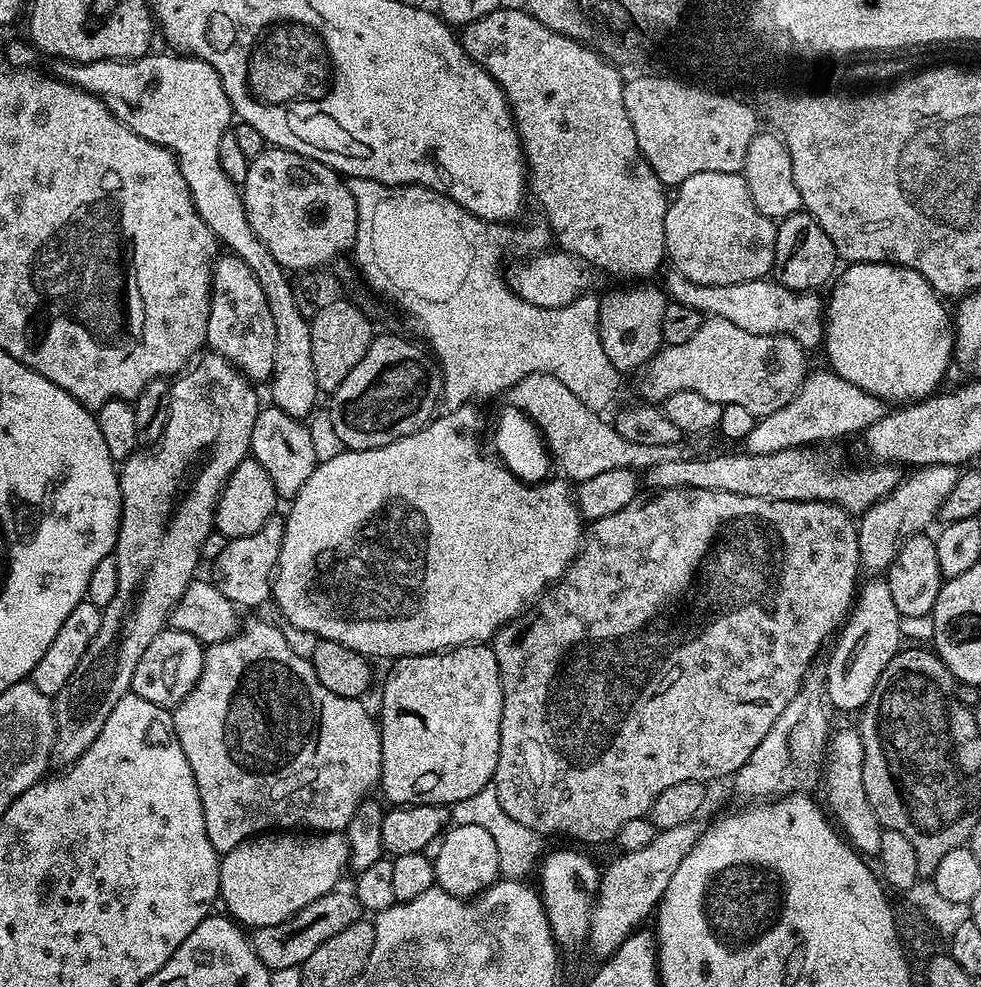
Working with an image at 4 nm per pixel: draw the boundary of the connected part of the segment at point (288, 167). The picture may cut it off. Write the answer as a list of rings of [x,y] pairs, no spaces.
[[[265,147],[262,154],[248,161],[246,182],[242,186],[246,218],[254,226],[254,234],[262,238],[266,250],[289,273],[299,274],[309,270],[320,270],[335,256],[351,249],[356,243],[358,210],[354,206],[354,194],[350,194],[345,177],[330,166],[302,154],[294,154],[285,148]]]

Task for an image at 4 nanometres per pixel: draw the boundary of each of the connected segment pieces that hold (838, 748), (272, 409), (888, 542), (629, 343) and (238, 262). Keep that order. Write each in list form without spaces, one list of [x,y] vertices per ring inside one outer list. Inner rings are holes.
[[[859,727],[840,728],[837,732],[835,729],[828,742],[823,768],[822,788],[828,791],[826,808],[834,817],[839,831],[843,833],[848,843],[857,852],[872,858],[879,853],[882,846],[884,829],[880,827],[878,818],[874,814],[874,806],[870,806],[870,798],[866,798],[866,782],[862,782],[863,765],[864,747]]]
[[[275,406],[261,407],[254,418],[254,430],[250,434],[250,456],[266,469],[266,474],[270,474],[270,482],[274,482],[277,497],[296,496],[298,490],[306,486],[306,478],[310,478],[317,466],[316,444],[312,441],[312,432],[308,426],[305,421],[295,420]]]
[[[926,464],[917,467],[915,470],[903,477],[900,483],[896,485],[896,489],[890,494],[886,494],[874,506],[870,506],[858,520],[858,550],[860,551],[860,562],[865,569],[868,568],[869,573],[884,574],[894,562],[894,558],[898,554],[898,550],[907,542],[911,536],[921,535],[933,523],[937,523],[940,515],[940,507],[946,498],[946,494],[950,494],[950,490],[954,490],[954,484],[958,482],[961,469],[954,464]]]
[[[640,284],[637,288],[616,288],[603,293],[600,301],[600,337],[606,358],[621,374],[635,373],[660,351],[664,344],[662,338],[662,317],[670,303],[663,287]],[[636,368],[636,369],[635,369]]]
[[[231,254],[221,255],[212,265],[212,301],[206,344],[215,355],[226,358],[249,380],[267,381],[271,377],[276,345],[274,314],[270,312],[270,302],[266,302],[258,278],[254,278],[254,270],[250,270],[242,258]]]

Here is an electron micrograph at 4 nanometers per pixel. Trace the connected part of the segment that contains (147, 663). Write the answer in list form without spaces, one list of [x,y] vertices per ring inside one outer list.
[[[171,626],[146,646],[142,658],[138,658],[138,666],[134,666],[134,678],[130,691],[138,698],[146,698],[146,702],[154,702],[169,710],[175,709],[194,690],[204,665],[205,645],[195,640],[190,634],[180,632]]]

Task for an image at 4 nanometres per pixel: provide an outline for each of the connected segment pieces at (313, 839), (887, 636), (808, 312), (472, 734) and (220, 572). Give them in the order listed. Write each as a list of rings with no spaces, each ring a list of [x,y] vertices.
[[[284,830],[279,834],[261,834],[259,836],[251,836],[250,839],[244,840],[238,846],[234,846],[234,850],[223,853],[220,858],[220,894],[219,899],[224,900],[227,915],[231,919],[239,922],[241,925],[247,926],[249,929],[265,928],[266,926],[278,926],[282,922],[286,922],[291,916],[298,914],[300,910],[306,906],[310,906],[310,902],[314,902],[318,898],[325,896],[327,892],[333,891],[337,887],[336,884],[340,880],[340,875],[349,867],[349,850],[347,835],[339,832],[321,832],[319,834],[293,834],[291,831]]]
[[[868,578],[863,581],[854,607],[835,637],[832,657],[826,663],[827,703],[833,709],[859,713],[867,704],[882,670],[890,663],[902,648],[900,632],[901,616],[894,606],[894,597],[890,594],[887,579]]]
[[[765,278],[763,280],[747,280],[742,283],[728,283],[726,286],[706,286],[702,285],[700,288],[700,312],[701,315],[709,317],[724,317],[728,322],[733,322],[736,326],[746,330],[747,333],[752,334],[766,334],[766,335],[783,335],[794,338],[795,341],[798,341],[800,345],[803,346],[806,350],[812,350],[812,348],[818,348],[823,343],[823,336],[826,331],[826,310],[824,307],[823,299],[820,300],[819,295],[813,292],[798,292],[791,291],[788,287],[782,286],[780,283],[776,282],[775,279]]]
[[[487,643],[483,644],[463,644],[460,648],[449,648],[442,652],[431,652],[425,656],[402,656],[395,661],[396,664],[388,672],[388,677],[384,680],[384,693],[380,696],[380,716],[378,712],[378,723],[380,726],[380,745],[382,746],[382,766],[380,767],[379,791],[384,791],[384,796],[392,806],[407,806],[409,804],[442,804],[451,806],[457,804],[462,798],[470,798],[470,794],[478,794],[478,790],[489,787],[493,783],[496,775],[496,763],[498,762],[498,742],[500,741],[500,723],[502,722],[502,682],[498,674],[498,662],[494,658],[491,647]]]
[[[280,518],[267,520],[262,530],[254,530],[254,534],[246,534],[246,538],[234,538],[228,541],[226,550],[218,554],[211,565],[214,583],[237,609],[256,608],[259,604],[269,603],[272,594],[272,577],[276,570],[278,554],[282,550],[284,537],[284,521]]]

